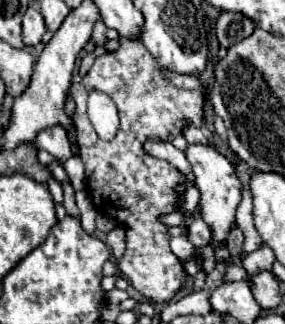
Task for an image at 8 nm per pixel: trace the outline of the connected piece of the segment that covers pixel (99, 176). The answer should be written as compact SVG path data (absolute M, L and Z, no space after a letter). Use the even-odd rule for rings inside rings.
M120 38L120 50L118 52L108 52L108 54L96 58L96 62L88 70L88 74L78 84L70 86L70 92L72 92L74 102L76 102L76 136L78 136L80 156L82 156L82 162L86 166L88 194L90 194L90 198L92 198L98 212L114 218L118 224L122 224L126 228L126 252L122 254L122 258L118 258L118 270L130 282L130 286L134 290L138 290L152 304L168 302L168 300L174 298L174 294L182 286L182 282L186 278L186 272L182 268L182 262L172 254L172 250L168 246L170 236L166 234L168 228L158 222L158 216L176 210L174 208L174 202L176 202L174 186L180 182L182 176L166 160L158 160L158 158L148 156L142 150L142 142L146 138L168 140L168 134L182 132L186 122L192 122L196 126L200 126L202 112L204 112L202 84L196 76L182 76L182 74L160 68L156 64L156 60L150 56L150 52L144 48L142 42L122 40ZM92 90L108 94L114 100L114 104L118 108L118 114L120 114L120 130L108 142L104 142L96 136L96 132L94 132L90 120L88 120L88 114L86 114L86 100L88 100L88 94Z

